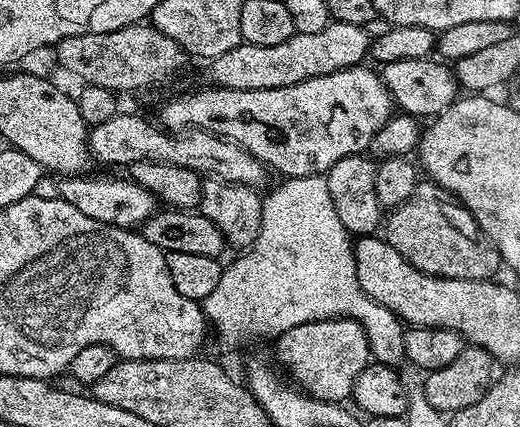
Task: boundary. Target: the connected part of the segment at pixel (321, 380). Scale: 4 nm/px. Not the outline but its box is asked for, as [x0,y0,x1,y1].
[275,319,371,404]

